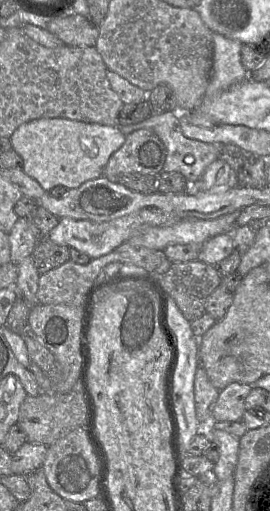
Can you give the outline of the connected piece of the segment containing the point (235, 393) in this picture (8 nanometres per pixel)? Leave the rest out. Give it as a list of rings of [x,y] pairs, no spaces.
[[[230,383],[220,391],[212,411],[212,421],[242,421],[245,399],[252,390],[251,385]]]

